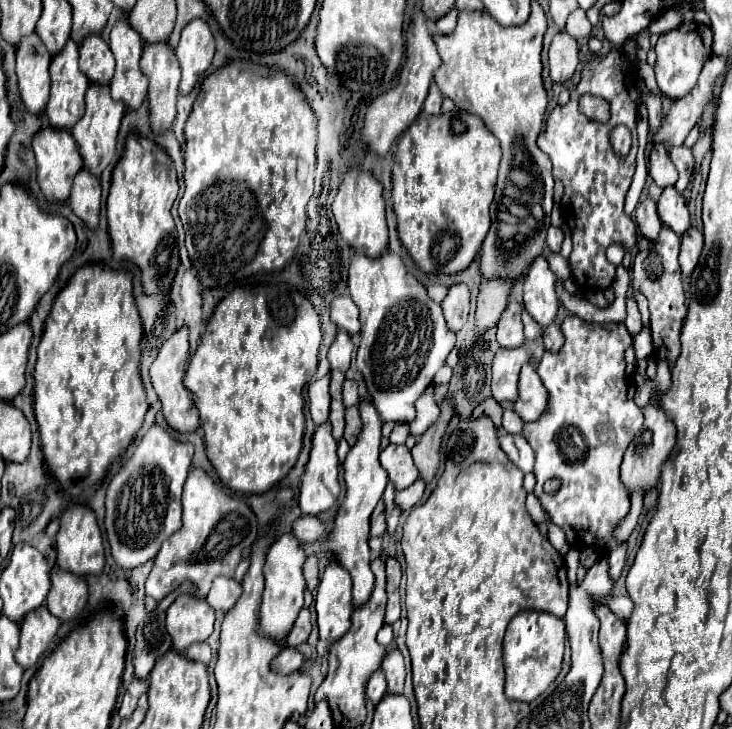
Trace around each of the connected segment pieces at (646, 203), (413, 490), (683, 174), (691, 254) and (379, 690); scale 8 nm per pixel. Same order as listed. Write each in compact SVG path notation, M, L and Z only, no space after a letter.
M653 199L639 201L639 205L635 209L635 221L647 239L651 239L651 241L657 239L659 229L661 229L661 219L657 213L657 203Z
M417 479L411 487L407 487L407 489L403 489L403 491L397 491L395 503L397 503L401 509L411 509L411 507L415 507L415 505L421 501L423 489L425 489L425 483L421 483L421 479Z
M681 145L681 147L667 147L667 153L669 153L669 157L671 157L671 161L675 163L675 167L677 167L677 171L679 171L679 179L677 179L677 183L675 183L675 189L679 191L679 193L683 193L683 189L687 187L687 183L689 183L689 179L691 179L691 175L693 175L693 165L695 165L695 159L693 159L693 153L691 153L691 149L687 149L685 145Z
M695 227L685 231L681 237L681 253L679 253L679 263L681 263L681 273L683 277L689 277L699 261L703 249L703 233Z
M377 671L367 683L367 697L371 699L373 705L377 705L383 695L385 695L385 677L381 675L381 671Z

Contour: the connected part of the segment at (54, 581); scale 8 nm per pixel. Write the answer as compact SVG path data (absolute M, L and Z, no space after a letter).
M55 567L55 571L51 573L51 591L47 597L49 611L61 621L69 621L83 611L85 603L87 603L85 579Z

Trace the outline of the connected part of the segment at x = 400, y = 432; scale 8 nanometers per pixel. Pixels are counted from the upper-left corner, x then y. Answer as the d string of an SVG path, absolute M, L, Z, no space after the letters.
M397 423L389 437L390 443L395 445L405 444L407 437L410 435L409 425Z

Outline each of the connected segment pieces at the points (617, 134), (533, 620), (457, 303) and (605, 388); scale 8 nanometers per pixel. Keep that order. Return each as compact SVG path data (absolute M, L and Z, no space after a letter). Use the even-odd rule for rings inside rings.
M618 125L611 132L611 144L615 149L619 149L619 153L627 155L629 147L631 147L632 138L629 129L623 125Z
M523 611L507 627L503 641L505 697L511 701L535 701L559 675L565 649L565 621L547 611Z
M457 283L449 287L449 295L443 301L443 315L451 331L459 331L469 315L469 289L465 283Z
M575 315L563 321L561 331L565 335L565 345L561 347L561 351L559 353L547 351L541 363L537 365L537 373L545 389L549 391L549 407L545 409L545 415L537 419L537 423L527 423L523 427L523 435L535 451L535 477L537 477L535 495L541 501L543 509L547 511L549 519L565 531L567 541L571 545L591 543L601 547L605 553L611 553L615 549L615 557L609 557L609 575L617 581L625 565L625 543L615 545L611 533L615 523L621 521L629 511L629 495L621 487L619 465L627 445L643 425L643 411L633 403L633 395L635 395L633 361L631 361L633 337L629 335L623 323L587 323ZM553 477L561 481L561 487L555 495L547 495L543 491L543 483Z

